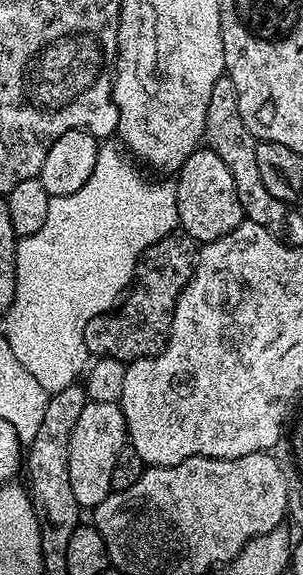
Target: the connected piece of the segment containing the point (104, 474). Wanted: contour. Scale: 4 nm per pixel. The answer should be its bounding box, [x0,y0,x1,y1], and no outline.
[68,400,127,507]

